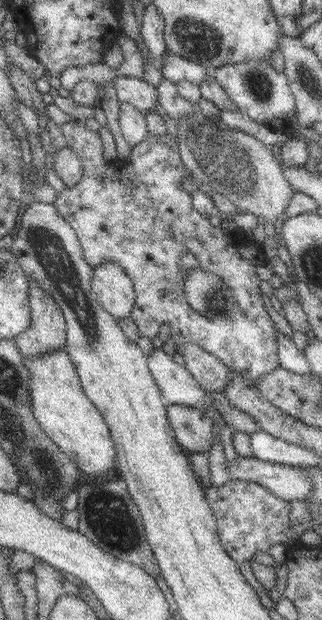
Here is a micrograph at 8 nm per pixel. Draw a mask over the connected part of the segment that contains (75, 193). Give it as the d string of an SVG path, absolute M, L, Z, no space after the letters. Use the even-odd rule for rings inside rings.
M77 121L65 123L61 129L66 137L66 147L71 148L81 159L83 177L79 184L58 193L54 206L77 234L85 261L89 265L115 262L121 264L132 279L136 301L130 318L138 327L139 335L153 340L155 336L161 335L163 327L170 325L177 351L184 343L195 343L207 350L207 353L219 358L219 361L228 365L230 369L239 372L241 377L250 383L256 383L260 377L277 369L279 367L276 344L277 326L265 310L262 294L266 286L255 272L257 265L268 265L268 259L259 243L247 237L225 235L221 227L213 227L209 218L196 211L193 207L192 195L181 189L181 182L188 179L189 175L187 175L188 170L183 166L176 138L168 133L161 137L149 134L145 141L133 146L128 158L129 163L123 169L119 169L110 162L105 162L103 142L99 133L92 132L86 125L83 126ZM182 253L183 255L192 253L200 261L199 268L223 279L227 289L231 289L231 293L235 295L235 301L243 308L244 316L247 318L245 329L239 329L243 321L232 321L232 325L223 327L215 325L213 321L193 311L185 298L183 283L185 283L184 277L195 267L188 270L179 268Z

